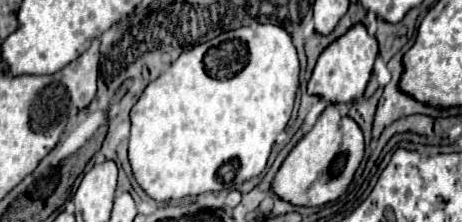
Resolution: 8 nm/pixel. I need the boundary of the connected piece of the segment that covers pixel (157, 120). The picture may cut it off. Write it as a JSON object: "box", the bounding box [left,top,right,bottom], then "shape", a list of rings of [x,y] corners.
{"box":[129,25,299,201],"shape":[[[259,25],[255,29],[251,27],[241,27],[229,33],[223,33],[203,45],[193,47],[191,51],[185,51],[183,55],[179,55],[179,59],[163,73],[159,75],[155,81],[151,81],[147,85],[147,89],[143,91],[143,95],[139,97],[139,101],[133,105],[131,109],[131,139],[129,139],[129,163],[133,169],[133,175],[139,183],[139,187],[155,201],[171,201],[171,199],[183,199],[189,195],[199,195],[205,191],[223,191],[223,189],[231,189],[235,185],[241,185],[245,181],[249,181],[251,177],[257,177],[269,159],[271,147],[277,139],[277,135],[287,127],[287,121],[291,117],[293,111],[293,101],[295,101],[295,93],[299,87],[299,59],[297,59],[297,51],[291,43],[289,33],[283,27],[277,25]]]}

